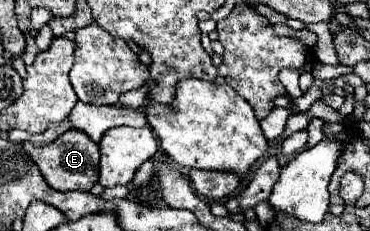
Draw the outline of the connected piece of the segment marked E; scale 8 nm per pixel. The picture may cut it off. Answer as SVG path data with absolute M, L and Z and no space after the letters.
M67 130L47 146L31 148L29 158L41 170L45 182L55 190L83 190L91 192L93 184L99 182L99 146L93 144L83 132Z

